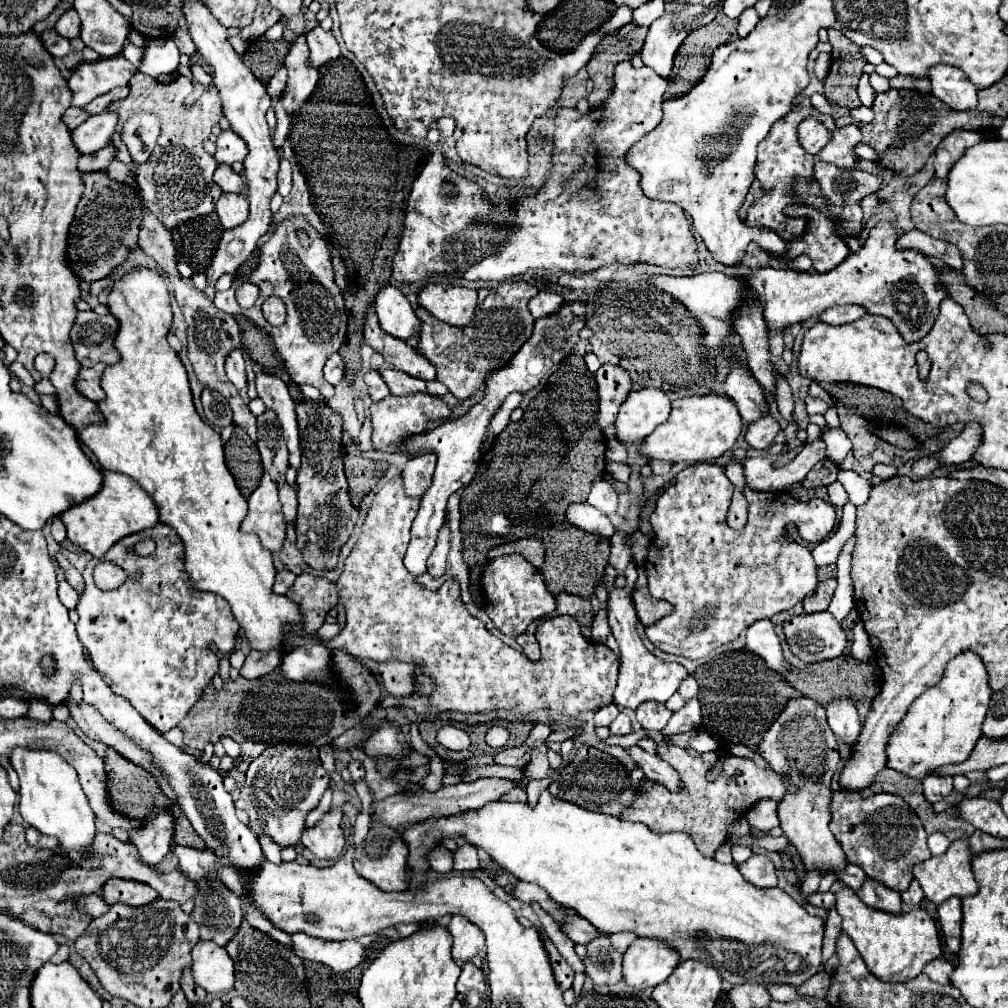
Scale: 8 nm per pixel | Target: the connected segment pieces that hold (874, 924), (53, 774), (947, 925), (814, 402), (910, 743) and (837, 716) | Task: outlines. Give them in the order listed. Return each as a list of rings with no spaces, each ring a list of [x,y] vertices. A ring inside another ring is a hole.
[[[845,888],[835,896],[837,896],[837,912],[843,918],[843,930],[853,940],[867,968],[879,980],[890,983],[907,982],[919,976],[931,960],[941,956],[941,938],[937,924],[921,908],[895,916],[889,912],[869,908],[851,888]]]
[[[17,748],[11,754],[13,768],[19,774],[19,812],[23,820],[37,828],[41,834],[55,836],[63,850],[77,850],[87,856],[93,848],[95,830],[95,814],[89,808],[87,796],[79,784],[77,772],[69,766],[57,752],[45,750],[21,750]]]
[[[949,898],[939,906],[939,924],[945,936],[945,944],[951,952],[961,950],[961,922],[963,922],[963,912],[961,912],[961,898]]]
[[[807,398],[807,412],[809,414],[825,414],[829,410],[829,404],[819,398]]]
[[[973,650],[955,656],[947,664],[941,682],[921,694],[909,708],[909,714],[903,718],[887,746],[887,766],[921,780],[929,770],[965,762],[981,738],[981,726],[991,696],[993,690],[989,688],[989,674],[983,660]]]
[[[845,700],[833,702],[833,706],[827,708],[827,720],[829,720],[829,726],[831,726],[833,734],[849,750],[853,750],[857,740],[859,740],[859,734],[861,734],[861,720],[859,720],[855,704],[845,702]]]

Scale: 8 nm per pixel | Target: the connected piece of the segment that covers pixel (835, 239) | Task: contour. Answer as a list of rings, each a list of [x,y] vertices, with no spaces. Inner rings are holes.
[[[789,206],[787,214],[809,218],[805,234],[789,242],[789,254],[785,258],[787,262],[797,258],[799,254],[807,254],[813,260],[813,268],[817,272],[829,272],[851,254],[843,236],[839,236],[835,222],[823,212],[809,206]]]

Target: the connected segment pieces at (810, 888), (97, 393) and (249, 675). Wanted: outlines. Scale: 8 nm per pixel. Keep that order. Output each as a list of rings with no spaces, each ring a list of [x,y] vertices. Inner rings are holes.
[[[807,872],[807,876],[805,876],[805,882],[801,884],[801,896],[807,900],[813,892],[817,892],[817,888],[819,888],[819,880],[821,880],[821,876],[817,874],[817,872]]]
[[[97,364],[93,368],[81,370],[81,380],[79,380],[77,388],[81,390],[81,394],[85,394],[93,402],[101,402],[105,398],[105,392],[101,388],[101,376],[103,376],[105,368],[107,368],[107,364]]]
[[[251,650],[251,654],[247,656],[247,660],[241,668],[241,676],[247,680],[253,680],[253,678],[273,672],[277,666],[279,666],[279,652],[273,650],[269,654],[261,654],[261,652]]]

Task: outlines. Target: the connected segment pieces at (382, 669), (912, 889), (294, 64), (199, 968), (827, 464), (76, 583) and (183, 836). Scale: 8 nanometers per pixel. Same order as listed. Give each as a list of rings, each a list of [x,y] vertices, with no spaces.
[[[389,662],[389,664],[379,664],[379,674],[383,674],[381,684],[385,690],[393,696],[409,696],[413,692],[413,666],[405,666],[403,662]]]
[[[911,880],[911,886],[909,886],[905,892],[901,892],[901,898],[903,898],[905,904],[917,906],[917,904],[923,900],[923,890],[921,890],[919,882],[917,882],[917,880]]]
[[[295,38],[289,54],[285,56],[285,64],[289,68],[289,80],[281,102],[289,116],[293,116],[307,102],[307,98],[313,94],[317,86],[319,72],[307,66],[307,56],[309,56],[307,50],[309,48],[305,44],[305,38]]]
[[[199,940],[193,950],[193,978],[195,982],[211,994],[227,992],[233,988],[235,970],[233,960],[229,958],[223,946],[217,946],[213,940]]]
[[[823,460],[819,462],[809,474],[807,478],[801,482],[805,488],[819,488],[821,486],[829,486],[836,481],[837,466],[831,460]]]
[[[57,554],[55,558],[57,558],[59,566],[63,568],[65,580],[67,580],[67,582],[69,582],[69,584],[71,584],[71,586],[73,586],[73,588],[75,588],[75,590],[81,594],[81,592],[85,590],[85,582],[83,582],[83,576],[79,574],[79,570],[77,570],[77,568],[75,568],[75,566],[73,566],[73,564],[71,564],[71,562],[69,562],[69,560],[63,556],[63,554]]]
[[[181,810],[173,812],[173,828],[175,828],[177,844],[191,846],[191,848],[205,848],[205,842],[195,834],[193,826],[189,824],[189,820],[185,818],[185,814]]]

